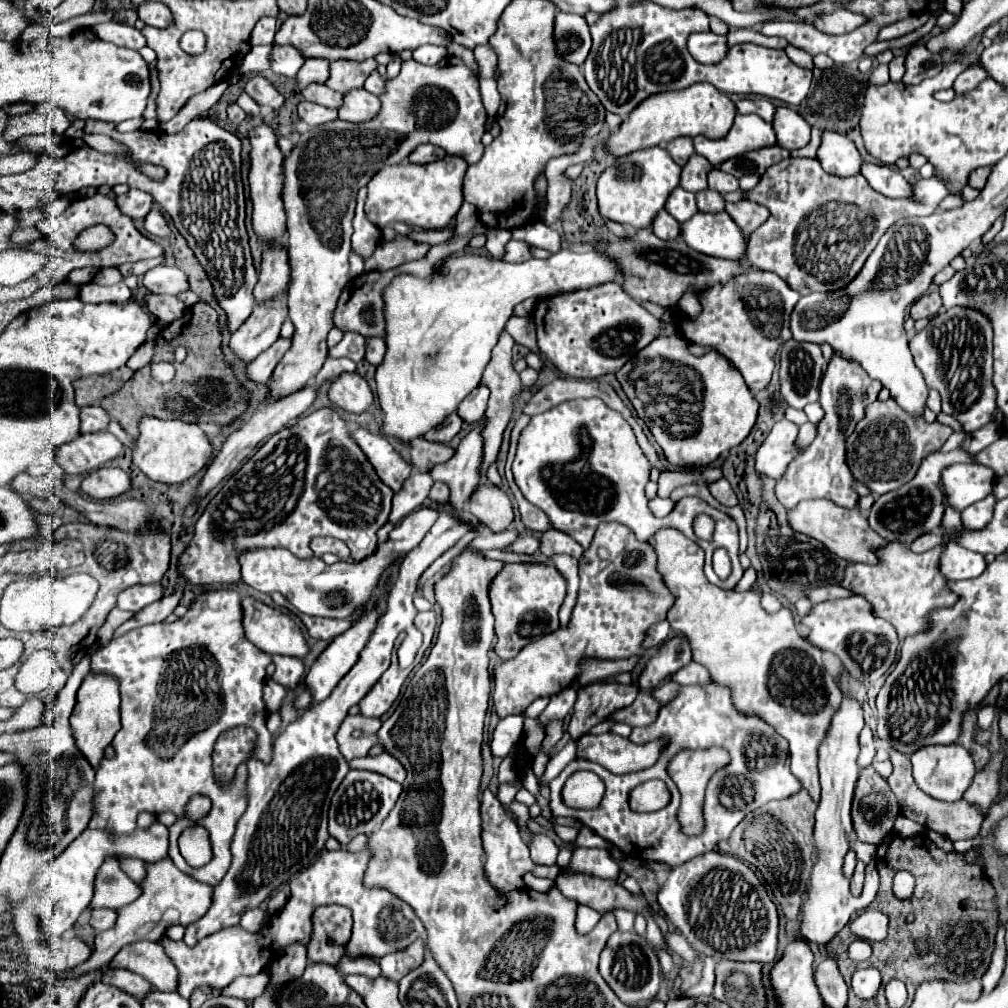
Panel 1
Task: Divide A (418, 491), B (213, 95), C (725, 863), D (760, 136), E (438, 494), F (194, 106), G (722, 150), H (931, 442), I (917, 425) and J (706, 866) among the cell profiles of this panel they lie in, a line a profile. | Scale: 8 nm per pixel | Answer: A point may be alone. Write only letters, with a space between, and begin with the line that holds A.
A
B F
C J
D G
E
H I

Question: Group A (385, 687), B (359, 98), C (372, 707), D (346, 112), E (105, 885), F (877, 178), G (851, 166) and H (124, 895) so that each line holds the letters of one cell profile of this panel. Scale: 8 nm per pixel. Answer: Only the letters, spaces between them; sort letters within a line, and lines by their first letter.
A C
B D
E H
F
G

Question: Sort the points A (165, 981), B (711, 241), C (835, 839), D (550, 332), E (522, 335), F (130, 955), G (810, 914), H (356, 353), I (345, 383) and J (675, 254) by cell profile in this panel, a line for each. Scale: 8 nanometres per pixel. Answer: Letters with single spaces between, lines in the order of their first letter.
A F
B
C G
D
E
H
I
J

